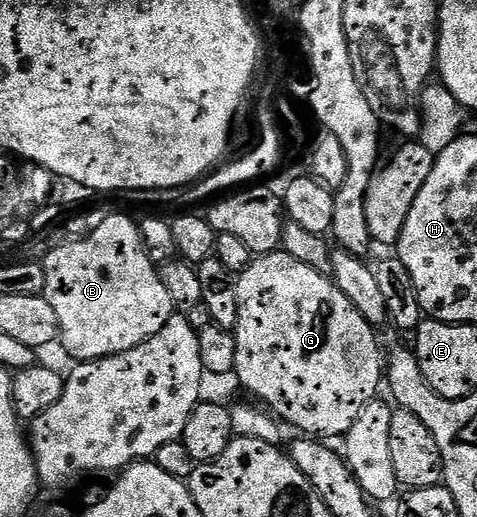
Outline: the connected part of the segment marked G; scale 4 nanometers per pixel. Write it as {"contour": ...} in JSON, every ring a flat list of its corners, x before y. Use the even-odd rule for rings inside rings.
{"contour":[[278,249,269,255,256,256,249,267,236,276,236,281,239,315,235,328,237,337,235,365,233,366,235,379,238,379,255,398,262,399,266,403,264,406,278,420,286,419,291,426,298,427,301,430,298,432,309,437,329,437,325,435,344,437,351,429,351,425,355,425,355,417,359,417,359,409,363,409,367,401,378,398,380,391,377,390,380,387,382,390,383,387,383,347,381,351,380,345,377,344,378,332,365,320,363,313,359,313,359,309,355,309,355,305,351,305,351,301,347,301,347,297,339,293,339,289,333,284,328,274,317,271,311,265,291,257,286,251]]}

